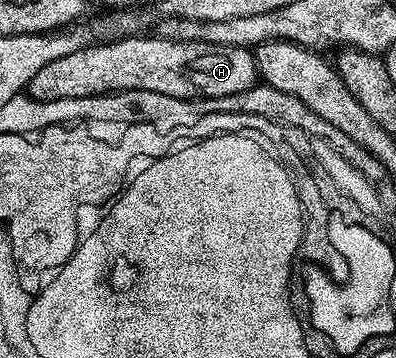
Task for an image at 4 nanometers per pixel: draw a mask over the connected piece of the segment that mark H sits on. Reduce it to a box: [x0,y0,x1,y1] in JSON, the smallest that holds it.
[27,36,258,101]

